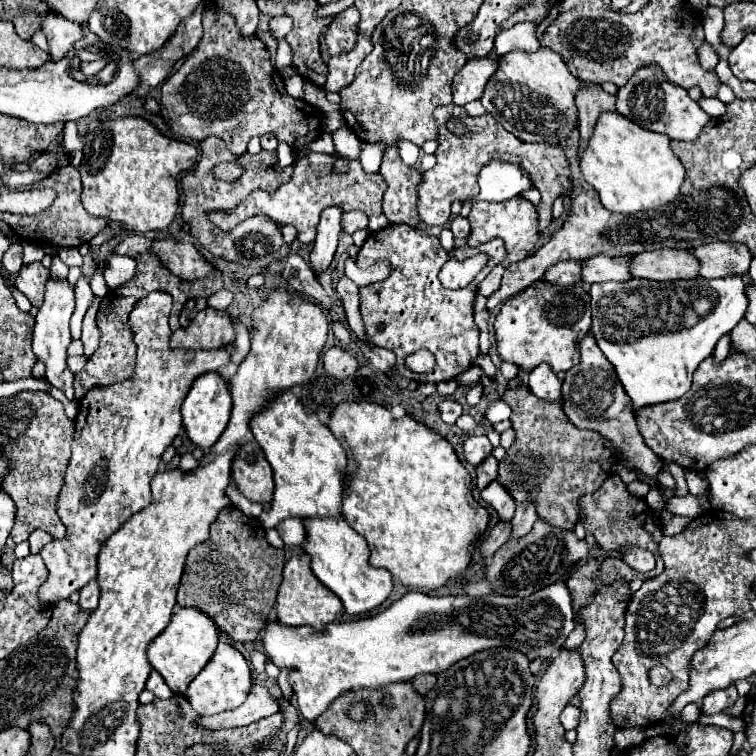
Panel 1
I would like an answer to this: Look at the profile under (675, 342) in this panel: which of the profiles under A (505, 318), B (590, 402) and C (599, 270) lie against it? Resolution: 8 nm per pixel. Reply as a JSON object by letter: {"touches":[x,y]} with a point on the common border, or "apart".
{"A":{"touches":[590,311]},"B":{"touches":[614,371]},"C":{"touches":[611,281]}}

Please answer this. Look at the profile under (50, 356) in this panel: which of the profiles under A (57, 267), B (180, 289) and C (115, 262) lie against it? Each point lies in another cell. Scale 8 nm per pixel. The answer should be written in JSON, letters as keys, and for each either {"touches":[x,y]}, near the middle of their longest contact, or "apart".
{"A":{"touches":[58,277]},"B":{"touches":[73,387]},"C":"apart"}

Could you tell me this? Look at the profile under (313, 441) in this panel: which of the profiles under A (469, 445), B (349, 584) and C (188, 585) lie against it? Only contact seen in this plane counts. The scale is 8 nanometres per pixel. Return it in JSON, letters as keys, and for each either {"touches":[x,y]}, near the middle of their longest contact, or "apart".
{"A":"apart","B":{"touches":[322,515]},"C":{"touches":[261,523]}}

